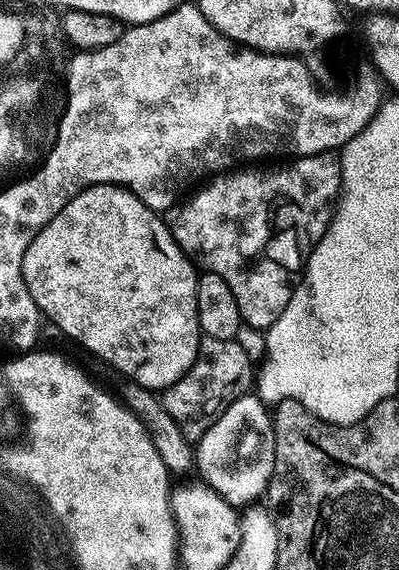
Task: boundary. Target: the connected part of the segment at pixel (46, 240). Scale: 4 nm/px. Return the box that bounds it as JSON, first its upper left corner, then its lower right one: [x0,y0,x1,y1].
[23,185,201,391]

